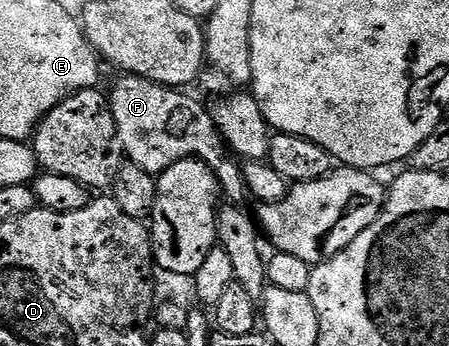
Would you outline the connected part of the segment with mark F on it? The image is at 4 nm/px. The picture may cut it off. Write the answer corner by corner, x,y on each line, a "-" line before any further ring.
138,75
121,77
113,87
113,95
111,91
111,106
126,160
139,165
139,169
147,169
147,173
158,176
171,165
175,165
175,161
201,159
217,174
217,182
221,184
224,198
229,198
226,200
233,205
244,204
244,199
248,200
251,194
241,172
242,164
234,158
225,140
221,138
221,132
215,125
210,108
206,104
204,107
199,100
185,94
189,93
181,89
163,87
159,83
152,83
149,79
141,79

